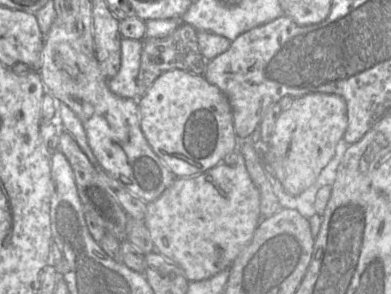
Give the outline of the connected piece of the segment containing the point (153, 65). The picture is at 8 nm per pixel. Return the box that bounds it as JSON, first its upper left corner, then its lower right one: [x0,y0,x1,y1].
[136,23,207,97]

